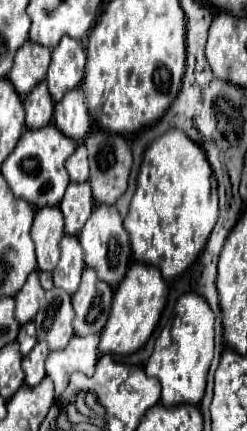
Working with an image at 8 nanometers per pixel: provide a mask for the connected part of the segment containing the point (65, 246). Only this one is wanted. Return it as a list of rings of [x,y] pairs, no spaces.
[[[66,234],[60,242],[60,262],[56,266],[56,270],[52,272],[54,276],[54,286],[62,288],[68,294],[74,294],[78,290],[80,284],[80,274],[84,270],[84,256],[82,256],[82,248],[76,236]]]

